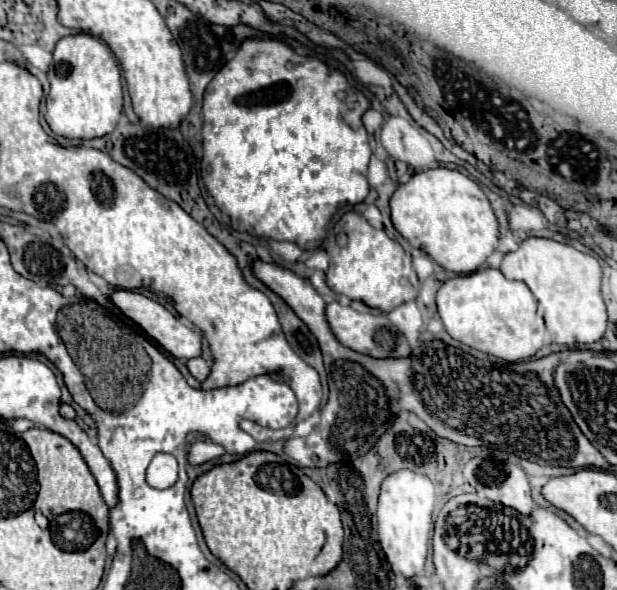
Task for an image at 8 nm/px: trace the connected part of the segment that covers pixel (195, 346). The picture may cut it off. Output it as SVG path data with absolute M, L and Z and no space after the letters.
M113 289L109 293L109 299L115 307L123 311L129 319L133 319L149 337L153 337L167 353L171 353L177 359L191 359L201 355L201 333L189 329L183 321L179 321L171 311L167 311L161 303L155 299L139 293L139 291L127 291L127 289Z

